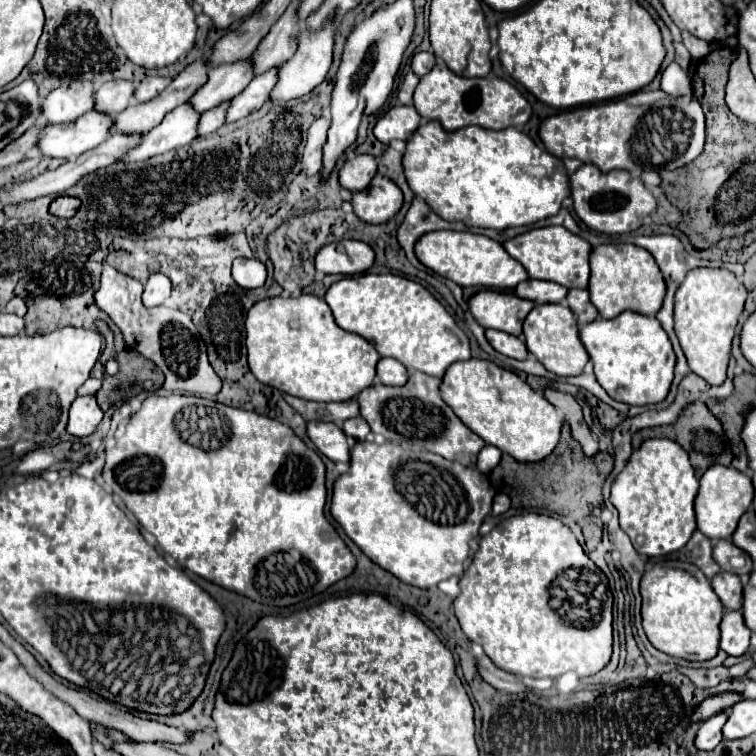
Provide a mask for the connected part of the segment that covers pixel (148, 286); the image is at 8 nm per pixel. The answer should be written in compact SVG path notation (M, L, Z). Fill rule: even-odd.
M152 274L148 278L148 282L144 284L144 294L142 294L142 302L146 308L154 308L154 306L162 306L166 302L166 298L170 296L170 280L164 274Z

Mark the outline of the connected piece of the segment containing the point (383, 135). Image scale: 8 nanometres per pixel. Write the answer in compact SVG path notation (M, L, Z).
M394 106L390 108L374 126L374 136L378 142L388 144L390 140L406 140L420 126L420 114L414 106Z

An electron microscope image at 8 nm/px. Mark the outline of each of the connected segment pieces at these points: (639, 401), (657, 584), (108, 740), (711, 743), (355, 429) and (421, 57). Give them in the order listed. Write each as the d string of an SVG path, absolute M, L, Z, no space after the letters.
M622 312L610 320L596 318L592 324L580 328L580 340L594 364L598 384L610 398L634 406L658 404L666 398L674 378L676 356L666 332L654 316Z
M662 560L644 572L640 582L642 626L652 646L684 660L710 660L718 652L722 604L714 596L710 580L690 562Z
M90 724L92 726L92 734L96 740L100 740L106 748L110 748L112 742L118 742L118 740L130 740L128 736L124 736L122 732L118 730L112 730L112 728L104 728L104 726L98 726L98 724Z
M720 712L720 716L712 716L712 720L706 720L698 734L696 734L696 746L700 750L714 750L722 740L722 726L724 720L728 720L726 712Z
M360 416L346 420L344 426L342 426L342 430L344 430L346 436L350 436L350 438L354 438L354 440L364 440L364 438L370 434L368 424L366 424Z
M418 52L418 54L414 54L414 58L412 58L412 70L414 70L414 74L416 76L424 76L426 72L430 72L432 70L432 66L434 66L434 54L432 52Z

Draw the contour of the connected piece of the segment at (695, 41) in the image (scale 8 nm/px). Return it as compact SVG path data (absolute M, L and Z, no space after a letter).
M686 30L682 32L682 42L684 42L684 46L690 50L692 58L696 58L696 60L704 58L704 56L710 52L710 46L708 46L706 40L700 40L700 38L692 36L692 34L686 32Z

